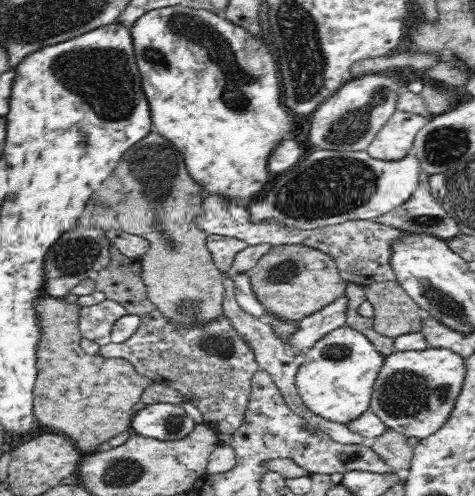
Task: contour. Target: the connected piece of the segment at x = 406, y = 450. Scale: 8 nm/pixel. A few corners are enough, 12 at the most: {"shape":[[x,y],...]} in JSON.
{"shape":[[387,428],[372,448],[395,472],[409,470],[413,455],[405,435]]}

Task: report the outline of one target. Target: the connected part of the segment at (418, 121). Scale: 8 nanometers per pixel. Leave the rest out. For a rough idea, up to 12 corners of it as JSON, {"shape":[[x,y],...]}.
{"shape":[[398,109],[366,152],[382,161],[411,153],[429,118]]}

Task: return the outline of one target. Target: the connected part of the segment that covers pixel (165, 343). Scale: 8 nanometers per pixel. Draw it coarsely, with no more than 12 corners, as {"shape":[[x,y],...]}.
{"shape":[[158,308],[100,346],[178,389],[214,433],[244,423],[254,351],[226,315]]}

